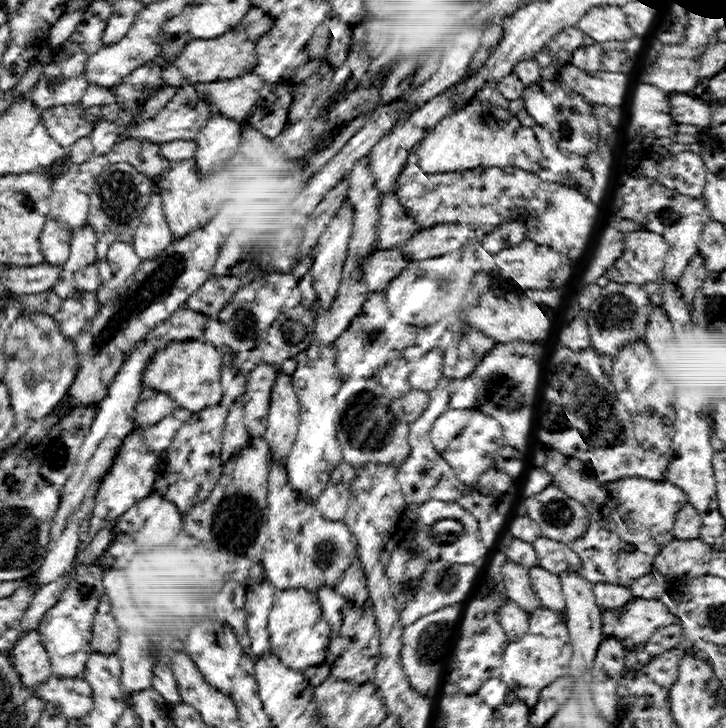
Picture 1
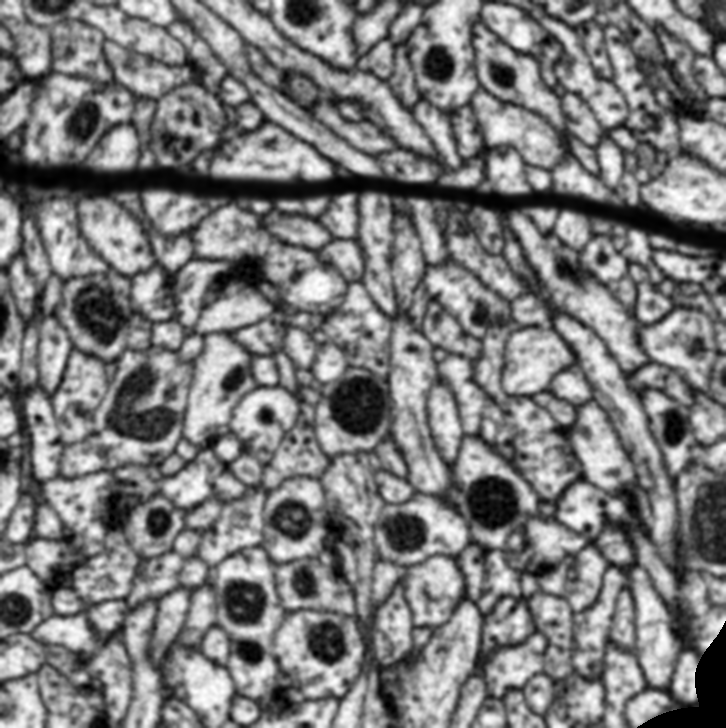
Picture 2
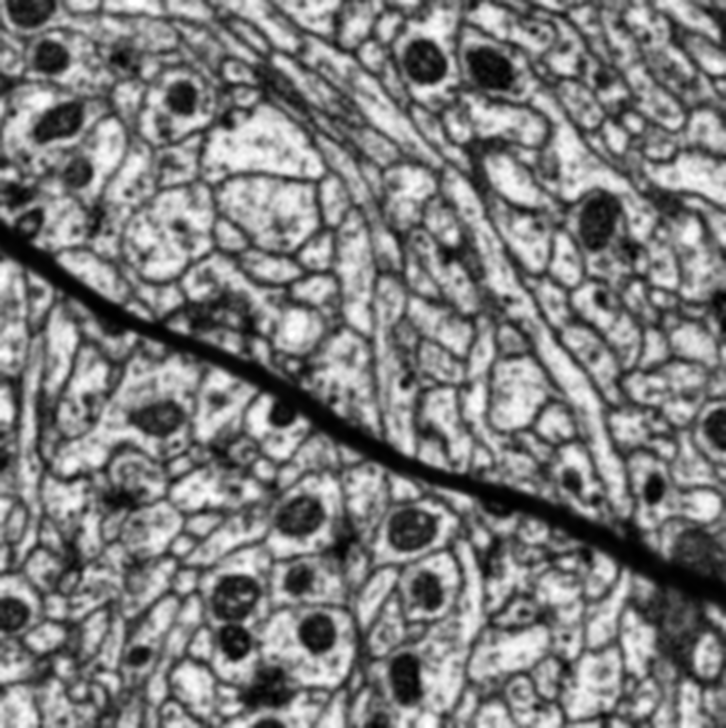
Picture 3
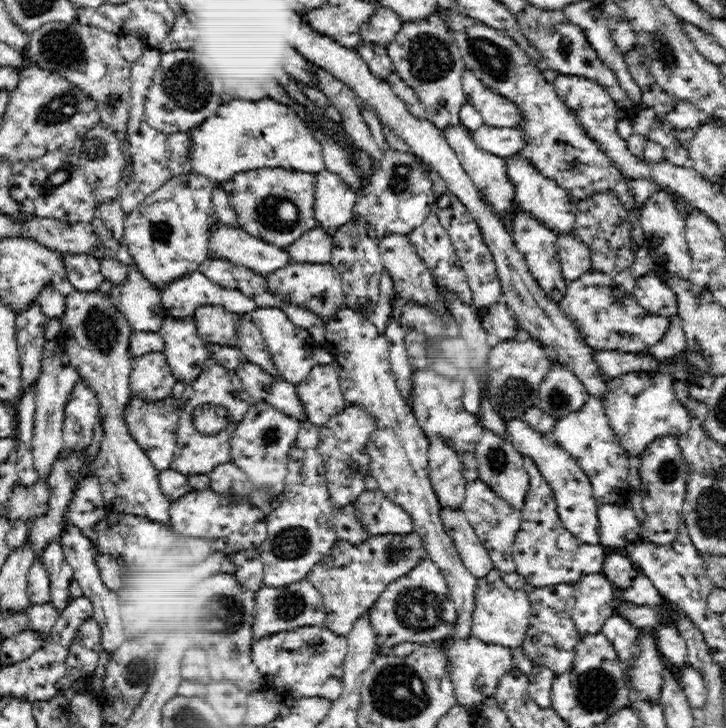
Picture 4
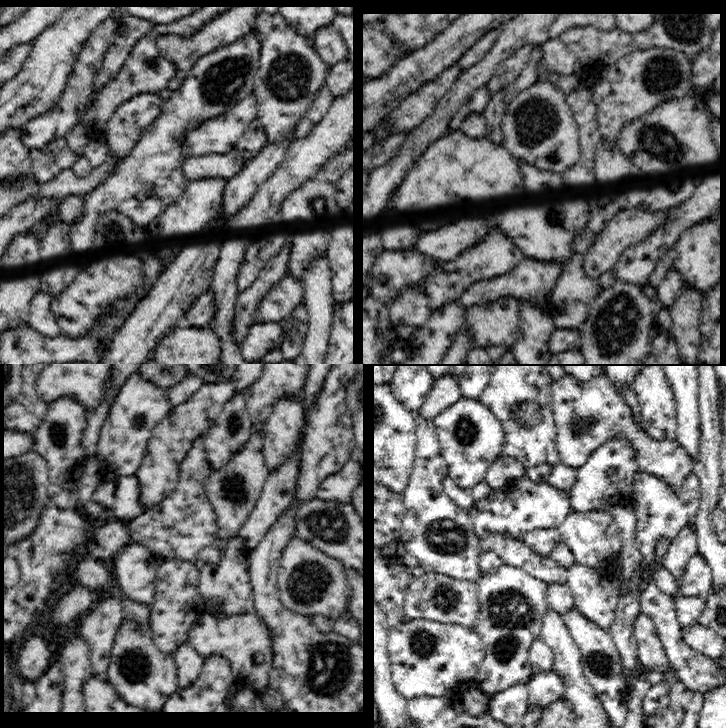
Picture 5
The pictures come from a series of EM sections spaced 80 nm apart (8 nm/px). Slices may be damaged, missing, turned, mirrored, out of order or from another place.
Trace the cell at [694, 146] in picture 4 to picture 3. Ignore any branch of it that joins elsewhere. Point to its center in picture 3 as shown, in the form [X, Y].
[705, 127]

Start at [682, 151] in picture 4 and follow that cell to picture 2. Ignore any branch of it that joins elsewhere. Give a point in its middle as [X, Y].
[646, 163]

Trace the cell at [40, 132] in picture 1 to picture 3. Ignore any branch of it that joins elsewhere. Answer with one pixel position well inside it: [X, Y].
[696, 171]

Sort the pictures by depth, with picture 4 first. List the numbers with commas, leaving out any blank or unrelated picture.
4, 5, 3, 2, 1

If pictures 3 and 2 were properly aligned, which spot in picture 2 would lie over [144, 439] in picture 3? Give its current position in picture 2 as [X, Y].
[139, 442]

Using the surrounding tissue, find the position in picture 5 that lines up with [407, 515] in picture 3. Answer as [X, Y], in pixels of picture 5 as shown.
[330, 510]

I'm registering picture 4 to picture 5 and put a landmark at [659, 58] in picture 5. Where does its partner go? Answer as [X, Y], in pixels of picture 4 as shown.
[63, 27]

